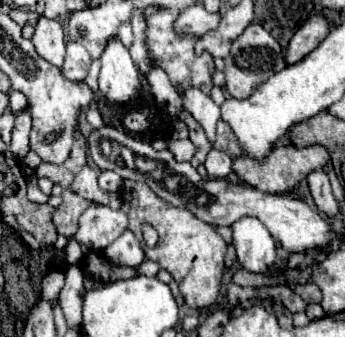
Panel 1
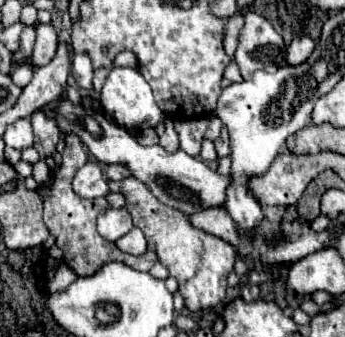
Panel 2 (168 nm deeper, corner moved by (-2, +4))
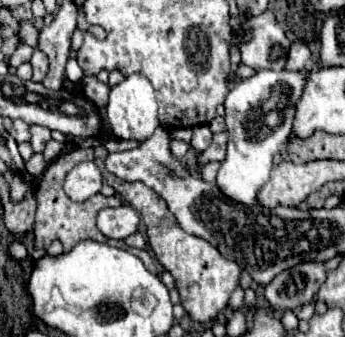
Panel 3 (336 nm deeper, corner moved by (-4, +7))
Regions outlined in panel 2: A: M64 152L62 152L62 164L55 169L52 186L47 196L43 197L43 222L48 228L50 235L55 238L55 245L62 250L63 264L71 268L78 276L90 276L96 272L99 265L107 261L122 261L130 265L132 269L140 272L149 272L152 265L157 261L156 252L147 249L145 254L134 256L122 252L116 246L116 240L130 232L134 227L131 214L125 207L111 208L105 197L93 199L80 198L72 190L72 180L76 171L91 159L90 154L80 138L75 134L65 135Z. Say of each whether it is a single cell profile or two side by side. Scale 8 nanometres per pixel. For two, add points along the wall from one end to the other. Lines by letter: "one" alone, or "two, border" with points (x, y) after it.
A: two, border (110, 208), (103, 210), (97, 216), (96, 230), (105, 239), (114, 243)

